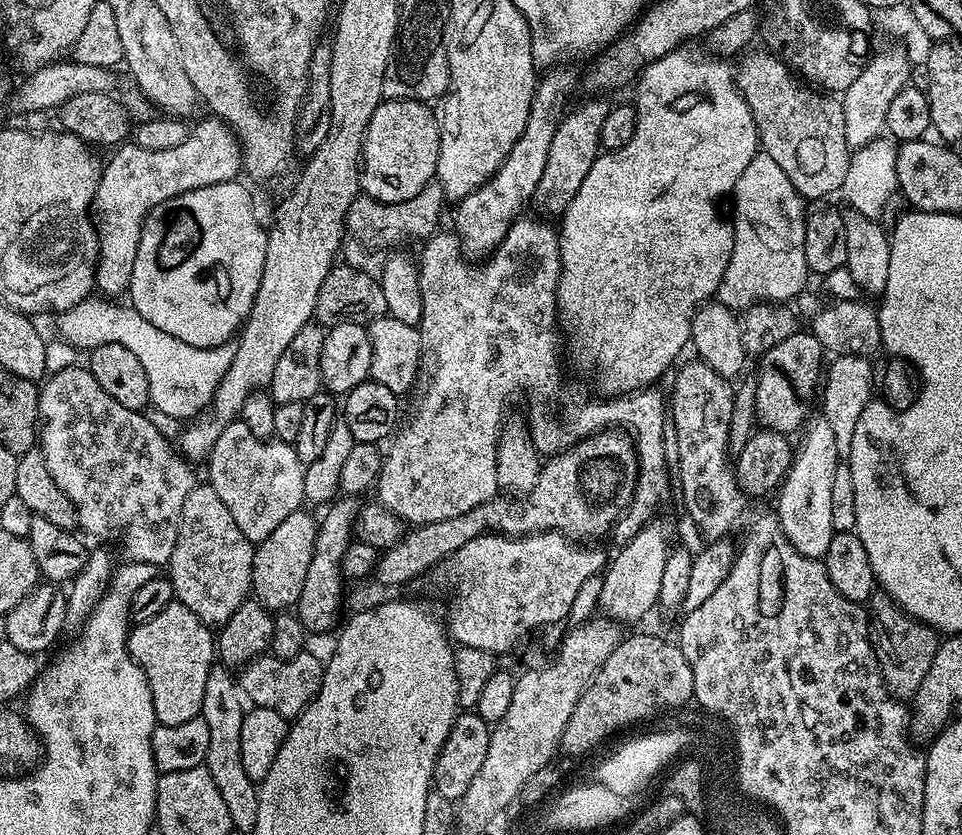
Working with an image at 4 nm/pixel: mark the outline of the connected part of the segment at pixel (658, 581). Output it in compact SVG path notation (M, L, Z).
M653 518L642 525L633 536L627 537L628 545L613 560L611 557L602 576L604 585L599 606L599 611L606 614L607 619L627 626L657 607L658 590L662 590L662 569L666 567L670 551L668 524L660 519Z

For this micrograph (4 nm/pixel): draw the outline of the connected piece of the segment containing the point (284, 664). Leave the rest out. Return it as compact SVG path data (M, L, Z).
M311 650L299 652L294 658L283 660L271 654L258 656L246 665L243 665L238 672L238 687L245 697L252 699L251 703L258 708L266 710L275 710L285 718L295 718L300 712L312 703L312 699L318 694L320 683L324 677L324 664L319 660Z

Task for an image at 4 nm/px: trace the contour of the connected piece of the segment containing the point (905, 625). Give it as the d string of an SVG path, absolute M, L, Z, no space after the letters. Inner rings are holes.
M882 590L873 592L866 605L868 637L876 650L878 666L884 676L884 685L897 698L911 698L926 678L934 654L940 649L941 637L935 628L906 614Z

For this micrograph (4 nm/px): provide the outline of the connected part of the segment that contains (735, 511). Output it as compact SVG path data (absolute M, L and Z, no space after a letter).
M692 358L689 364L683 364L675 369L677 372L676 381L672 384L672 396L670 392L670 420L673 425L676 423L674 452L675 455L676 452L680 455L680 488L684 491L684 508L688 511L689 518L696 520L701 534L708 536L704 538L709 541L723 540L735 526L736 520L743 518L750 503L749 497L740 489L736 480L736 470L730 459L728 446L730 418L736 394L733 385L728 385L731 384L729 377L718 374L710 366L706 366L703 360Z

